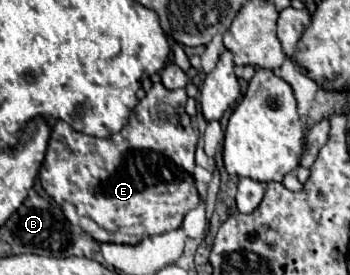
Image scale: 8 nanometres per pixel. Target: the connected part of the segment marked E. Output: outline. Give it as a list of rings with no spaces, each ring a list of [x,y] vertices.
[[[155,83],[133,109],[129,123],[105,139],[83,135],[65,121],[55,123],[39,179],[73,225],[81,225],[95,241],[123,245],[181,225],[187,211],[199,205],[193,181],[197,133],[179,125],[185,101],[185,89],[167,91]]]

